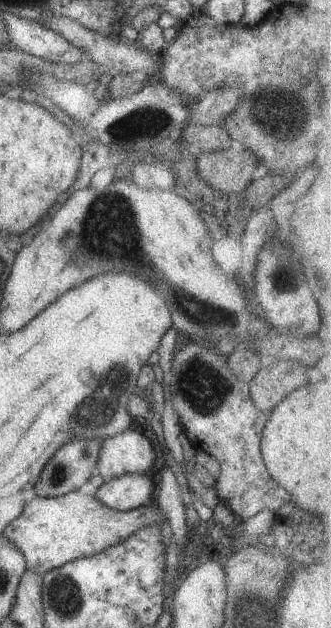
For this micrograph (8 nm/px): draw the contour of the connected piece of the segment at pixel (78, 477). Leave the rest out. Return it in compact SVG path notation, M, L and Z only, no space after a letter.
M73 439L45 463L31 494L50 498L78 490L95 475L102 439Z

